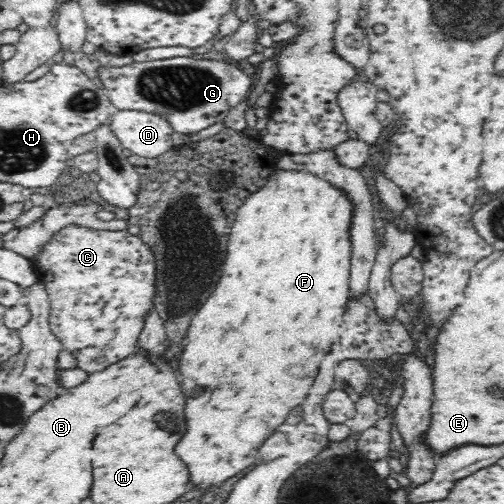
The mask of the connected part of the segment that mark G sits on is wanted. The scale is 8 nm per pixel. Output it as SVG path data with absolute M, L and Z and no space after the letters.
M216 55L132 61L119 67L94 65L92 73L99 76L116 108L159 114L167 118L174 131L184 135L194 135L211 124L223 123L228 110L247 99L253 88L251 75L232 63L220 61Z

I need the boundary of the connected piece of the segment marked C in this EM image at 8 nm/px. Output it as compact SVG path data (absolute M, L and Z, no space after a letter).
M70 224L70 226L62 228L60 232L56 232L56 234L48 240L48 244L42 246L40 254L38 254L34 260L30 261L38 280L44 280L44 283L46 283L46 293L48 293L51 304L49 314L50 328L62 343L63 350L72 353L76 357L77 366L83 371L88 373L100 372L111 364L117 363L119 360L125 359L127 356L137 352L136 348L139 348L139 334L145 325L145 316L150 309L154 309L153 300L156 294L156 267L154 264L155 258L152 254L153 252L149 244L146 244L139 235L132 235L126 229L120 231L96 230L94 228L88 228L87 226Z

